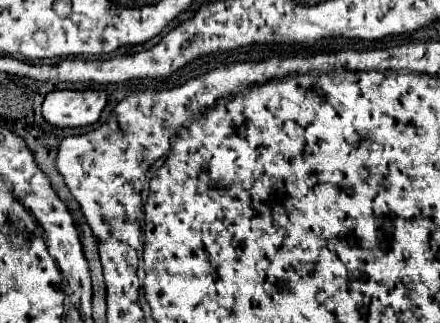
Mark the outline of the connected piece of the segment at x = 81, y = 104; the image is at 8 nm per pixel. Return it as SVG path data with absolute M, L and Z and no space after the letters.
M54 90L46 94L42 112L46 120L50 120L50 124L58 124L60 128L80 128L94 124L100 118L106 102L108 102L108 94L102 90Z

